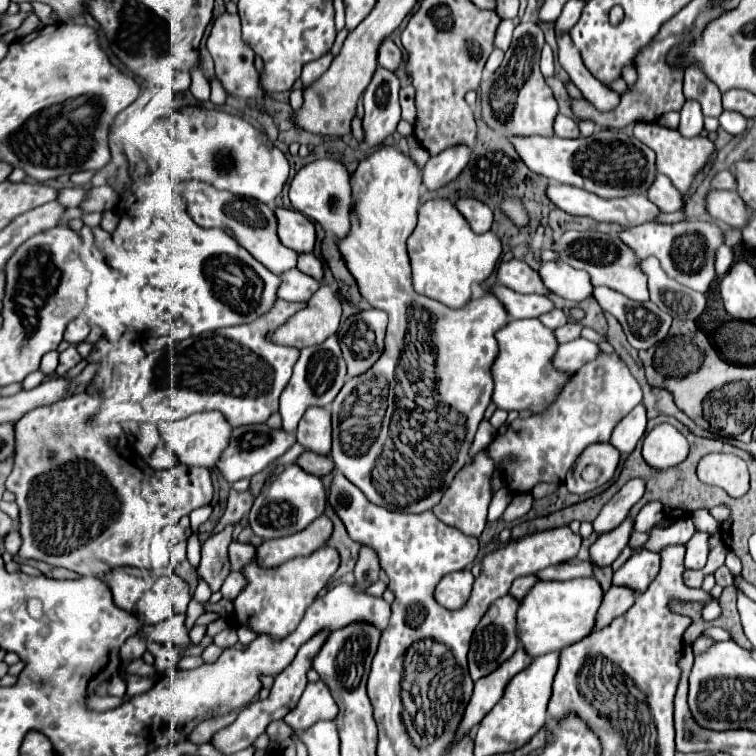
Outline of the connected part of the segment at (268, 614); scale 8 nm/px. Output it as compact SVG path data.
M323 546L307 558L293 558L275 568L263 568L253 558L241 570L247 584L233 600L233 612L227 616L227 624L233 628L247 626L259 636L261 634L273 636L273 640L287 638L291 632L295 632L299 620L303 620L303 612L307 612L317 594L325 588L329 578L335 574L337 566L339 554L331 546Z

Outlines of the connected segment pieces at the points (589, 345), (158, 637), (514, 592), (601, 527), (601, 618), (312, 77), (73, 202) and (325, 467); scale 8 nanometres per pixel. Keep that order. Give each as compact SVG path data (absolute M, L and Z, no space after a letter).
M577 338L573 342L559 346L555 354L555 366L565 372L577 372L583 364L587 364L587 360L595 360L595 356L599 354L601 354L599 344L585 338Z
M173 614L169 620L157 624L157 626L145 626L141 632L153 638L153 642L169 642L169 644L191 645L189 630L185 626L187 614Z
M523 576L523 578L517 578L515 584L511 586L511 596L515 596L517 600L523 600L523 596L527 596L527 592L539 582L537 576Z
M627 482L609 502L607 506L603 506L601 514L595 518L593 522L593 528L597 534L603 534L603 532L609 532L613 528L617 528L629 514L631 506L635 502L639 502L639 498L643 496L645 492L645 484L631 484Z
M611 586L611 588L605 592L603 604L601 604L601 608L599 608L595 630L611 624L613 618L625 614L625 612L633 606L633 602L635 602L637 596L639 596L639 592L637 592L637 590L631 590L631 588L627 588L627 586Z
M325 54L323 58L305 64L305 66L303 66L303 74L301 74L303 88L309 88L313 82L317 82L317 80L327 72L327 68L331 66L331 60L333 60L333 56L331 56L331 54Z
M69 189L59 190L58 201L65 206L65 208L79 207L81 202L85 200L84 194L78 191L71 191Z
M303 452L303 454L299 456L297 464L299 464L305 472L315 474L315 476L327 476L327 474L331 474L333 468L335 468L335 464L333 464L333 460L331 460L329 456L319 456L319 454L315 454L315 452Z

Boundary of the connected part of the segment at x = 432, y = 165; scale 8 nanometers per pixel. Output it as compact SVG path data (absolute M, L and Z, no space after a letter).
M455 144L441 154L433 156L423 168L423 184L429 190L437 190L459 176L471 156L471 148L467 144Z

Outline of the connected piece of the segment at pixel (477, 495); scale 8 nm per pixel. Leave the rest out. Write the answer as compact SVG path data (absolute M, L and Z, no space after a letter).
M481 450L471 462L467 462L457 472L455 480L451 482L451 486L443 494L443 500L433 508L435 516L441 522L455 526L469 536L481 536L481 532L487 524L487 508L489 508L489 502L493 498L493 488L491 488L493 472L495 472L495 462L487 456L487 450Z

